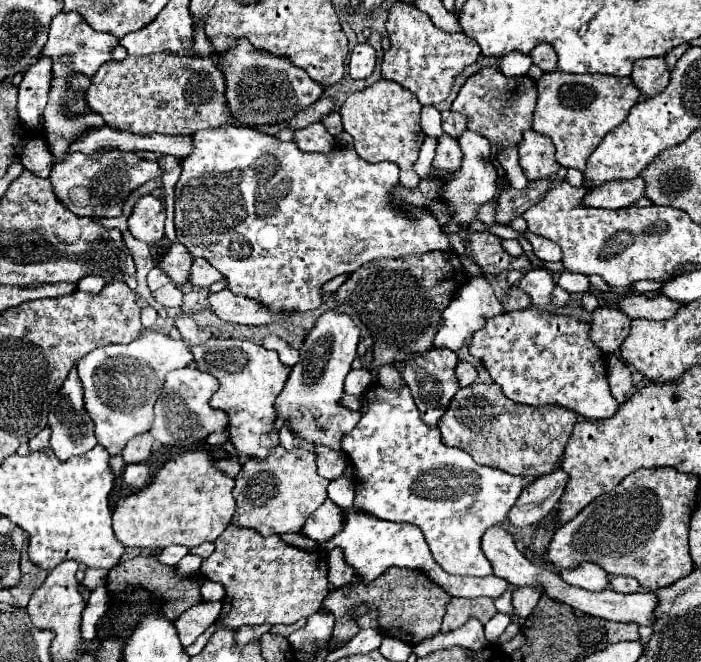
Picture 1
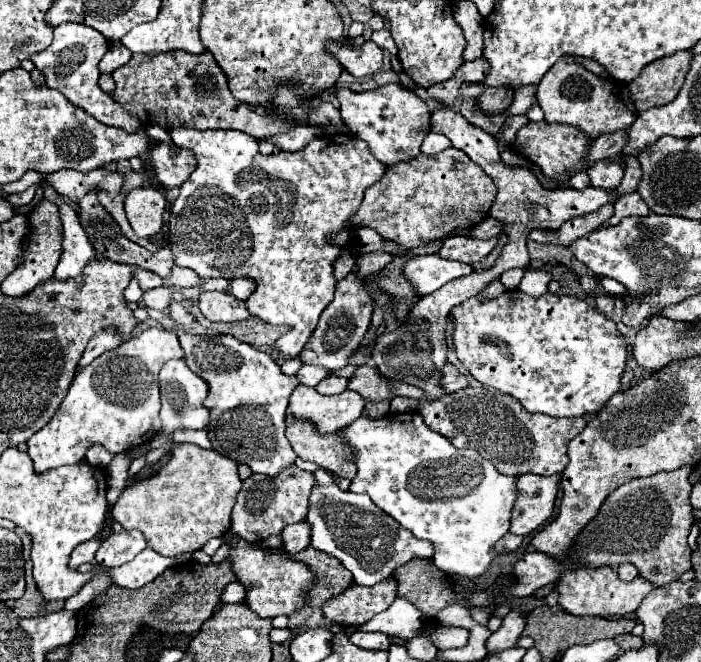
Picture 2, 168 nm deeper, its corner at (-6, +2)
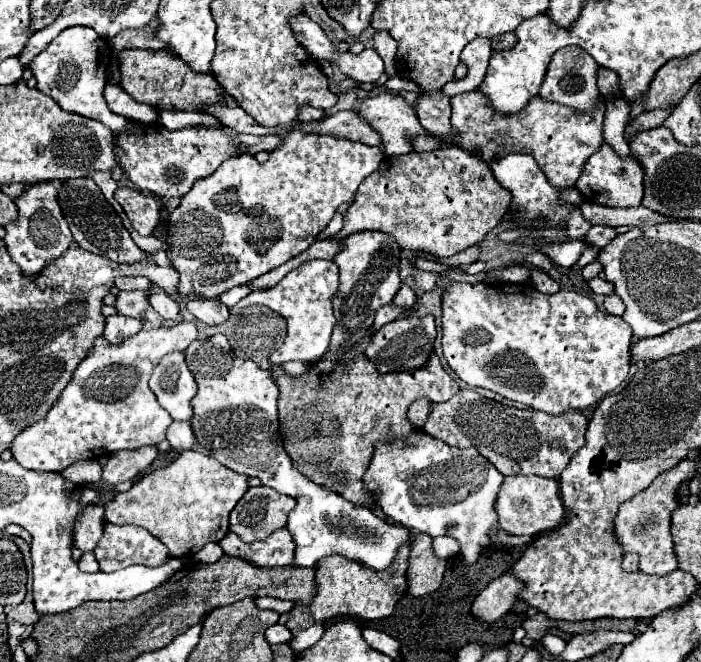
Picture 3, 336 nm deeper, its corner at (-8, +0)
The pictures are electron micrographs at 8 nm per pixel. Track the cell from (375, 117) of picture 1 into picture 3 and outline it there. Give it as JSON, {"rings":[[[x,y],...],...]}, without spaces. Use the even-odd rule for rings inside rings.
{"rings":[[[388,92],[376,98],[366,98],[358,112],[382,136],[382,148],[386,156],[408,154],[412,150],[412,138],[426,132],[420,126],[412,106],[400,96]]]}

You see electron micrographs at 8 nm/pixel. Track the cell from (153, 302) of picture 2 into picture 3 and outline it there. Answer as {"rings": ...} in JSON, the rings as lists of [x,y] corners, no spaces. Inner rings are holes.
{"rings":[[[118,292],[114,308],[122,316],[142,318],[148,306],[148,292]]]}

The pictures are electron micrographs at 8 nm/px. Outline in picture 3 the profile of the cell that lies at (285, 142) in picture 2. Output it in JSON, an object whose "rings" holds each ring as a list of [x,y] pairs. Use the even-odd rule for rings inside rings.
{"rings":[[[160,122],[152,124],[132,124],[130,134],[114,134],[116,136],[116,162],[124,170],[124,176],[140,190],[150,192],[162,198],[184,196],[192,184],[200,178],[214,174],[214,170],[228,158],[238,154],[258,154],[272,152],[282,138],[280,136],[252,136],[252,134],[236,134],[230,136],[222,128],[208,126],[188,126],[182,130],[166,130]]]}

